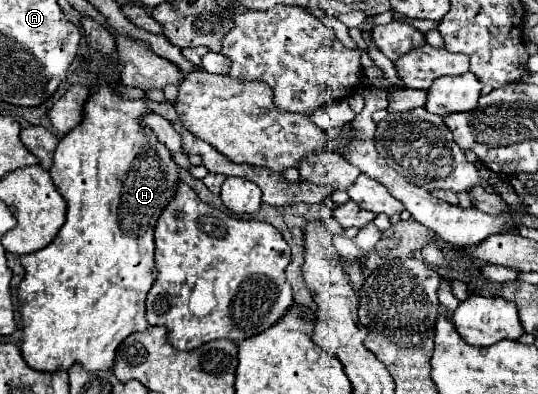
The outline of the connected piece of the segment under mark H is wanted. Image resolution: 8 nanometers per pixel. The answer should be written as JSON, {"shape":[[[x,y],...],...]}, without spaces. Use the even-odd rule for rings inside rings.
{"shape":[[[106,82],[94,84],[82,124],[68,132],[54,152],[50,176],[68,202],[66,222],[46,248],[20,256],[20,264],[26,272],[18,286],[18,310],[22,320],[20,352],[24,362],[38,372],[70,370],[74,364],[80,364],[86,372],[110,370],[118,346],[132,332],[148,328],[146,294],[156,278],[154,226],[180,178],[170,150],[138,122],[138,118],[148,112],[144,100],[124,100],[114,94]]]}

